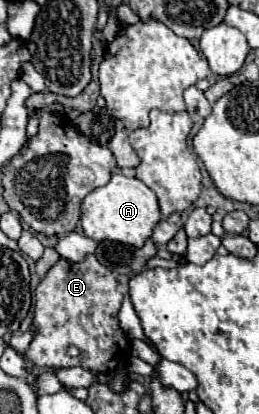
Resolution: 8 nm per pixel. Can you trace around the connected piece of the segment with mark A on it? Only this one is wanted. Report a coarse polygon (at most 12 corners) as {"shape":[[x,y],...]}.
{"shape":[[112,174],[80,204],[92,240],[142,248],[160,222],[154,192]]}

